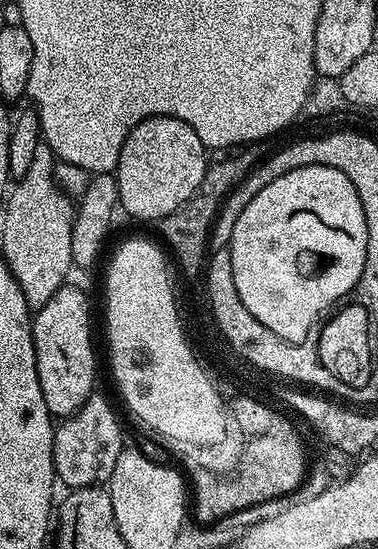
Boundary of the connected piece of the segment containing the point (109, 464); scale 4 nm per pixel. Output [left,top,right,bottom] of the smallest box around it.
[53,394,123,489]

